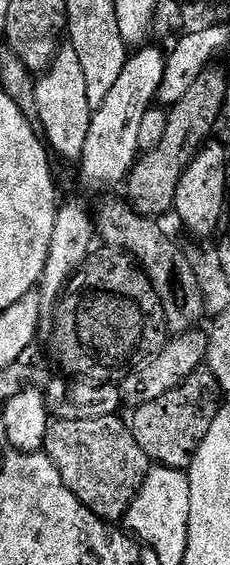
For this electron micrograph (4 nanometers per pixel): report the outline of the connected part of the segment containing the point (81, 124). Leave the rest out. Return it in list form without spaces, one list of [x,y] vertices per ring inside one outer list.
[[[62,45],[48,71],[36,80],[35,105],[37,106],[36,122],[41,122],[44,142],[54,156],[61,159],[80,160],[87,145],[87,129],[95,108],[87,101],[87,81],[83,78],[83,65],[79,53],[72,45]]]

